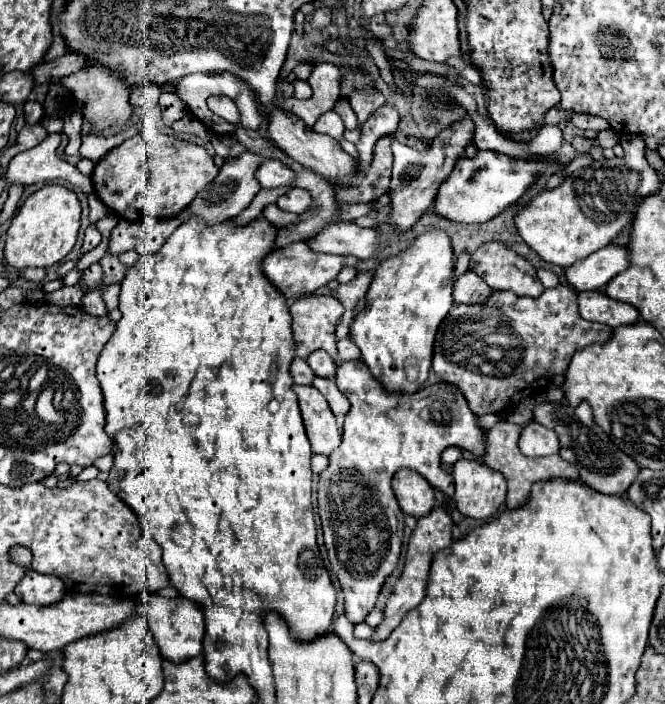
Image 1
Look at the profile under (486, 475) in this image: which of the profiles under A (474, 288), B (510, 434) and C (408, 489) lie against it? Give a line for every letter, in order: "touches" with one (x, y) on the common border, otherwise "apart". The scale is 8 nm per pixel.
A: touches (454, 486)
B: touches (503, 477)
C: apart

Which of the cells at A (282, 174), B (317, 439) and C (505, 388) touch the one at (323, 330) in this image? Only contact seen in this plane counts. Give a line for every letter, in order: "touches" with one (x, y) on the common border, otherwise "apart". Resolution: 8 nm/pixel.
A: apart
B: apart
C: apart

